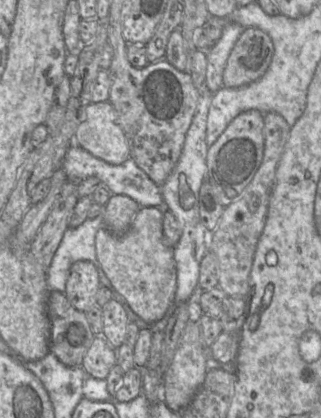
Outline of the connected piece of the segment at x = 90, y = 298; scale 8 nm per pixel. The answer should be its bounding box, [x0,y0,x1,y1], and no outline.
[65,260,100,312]

